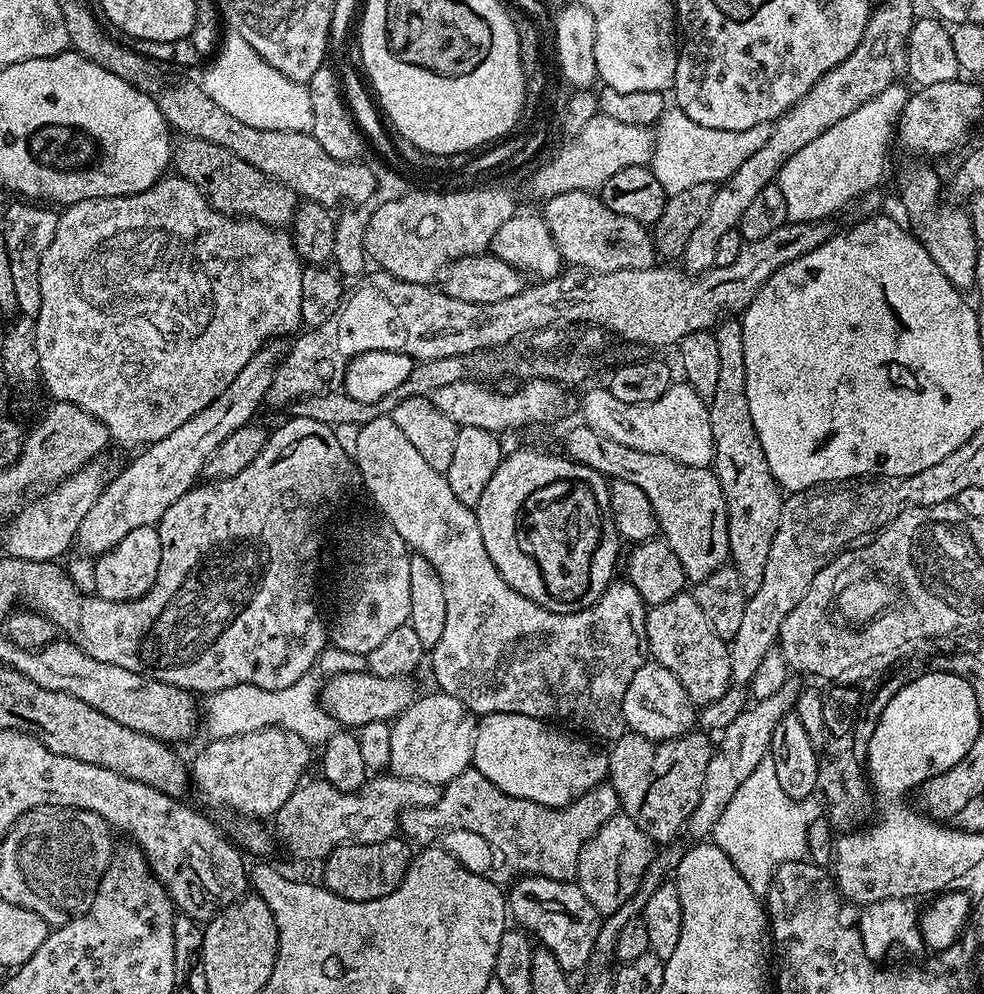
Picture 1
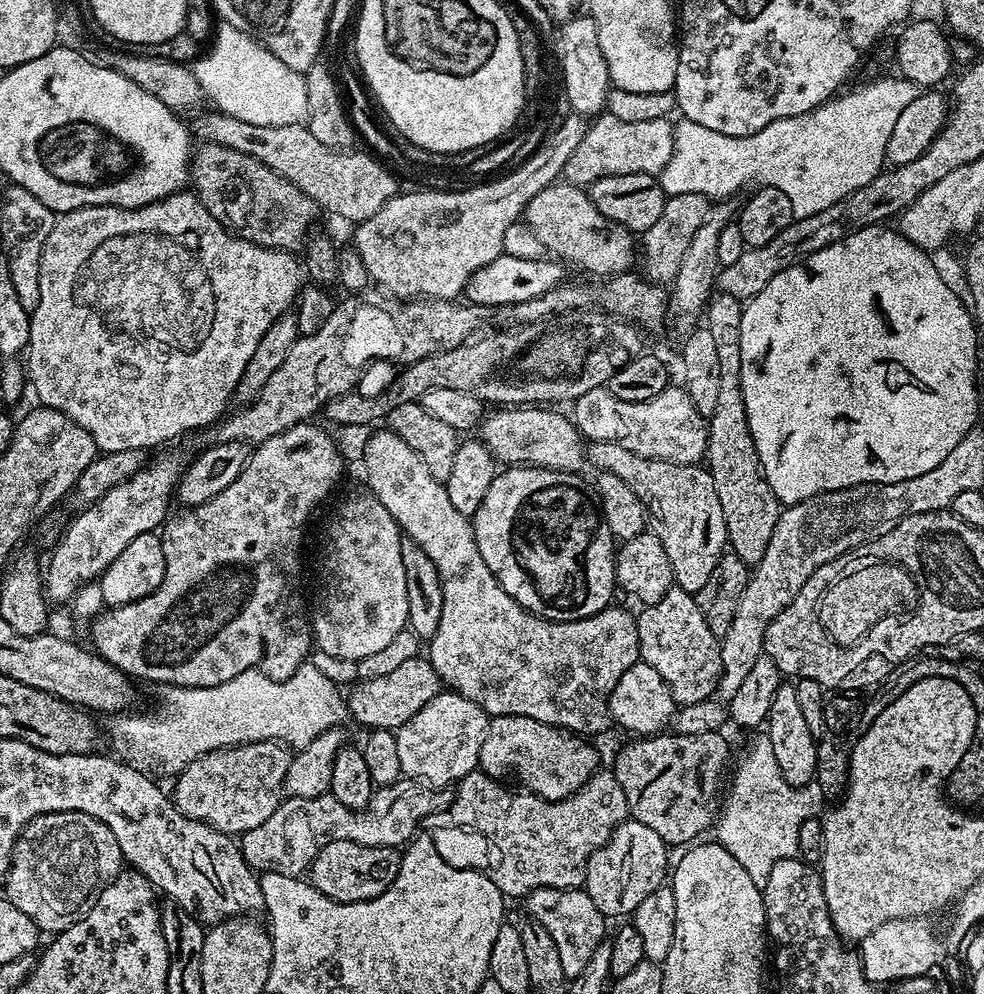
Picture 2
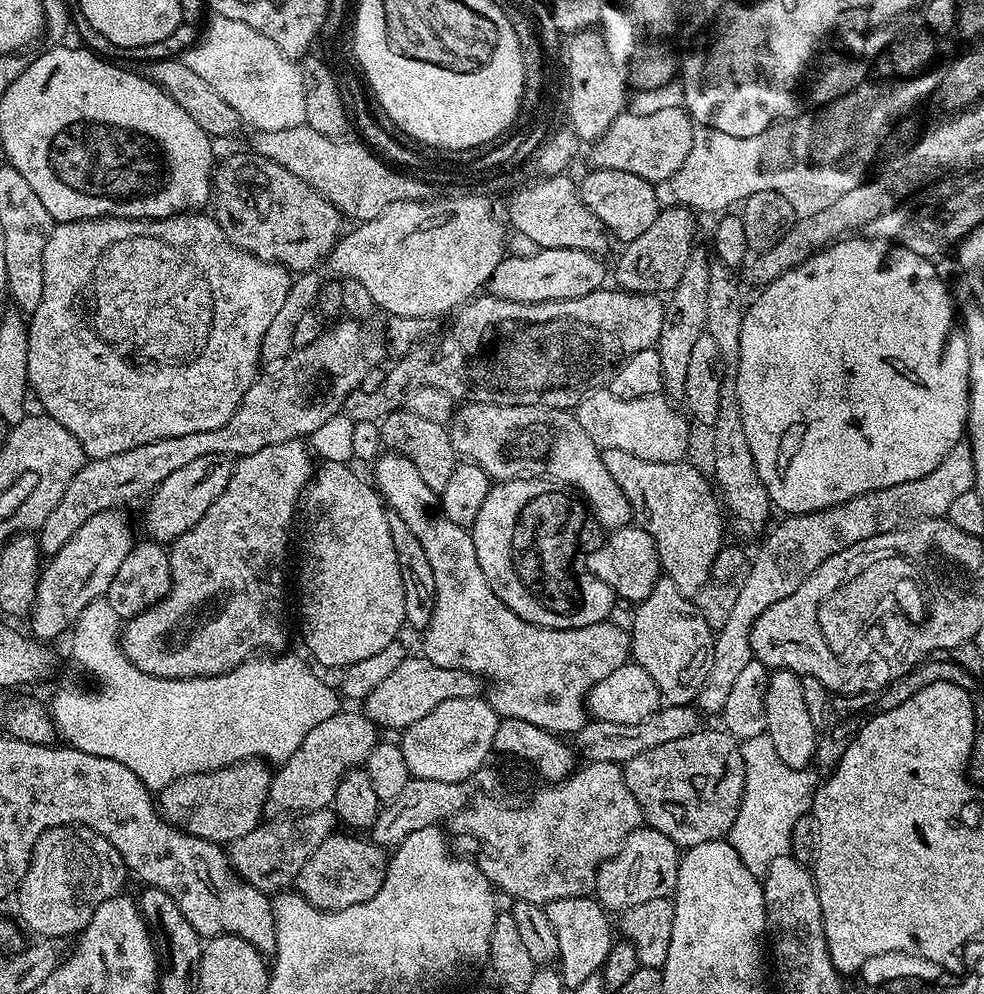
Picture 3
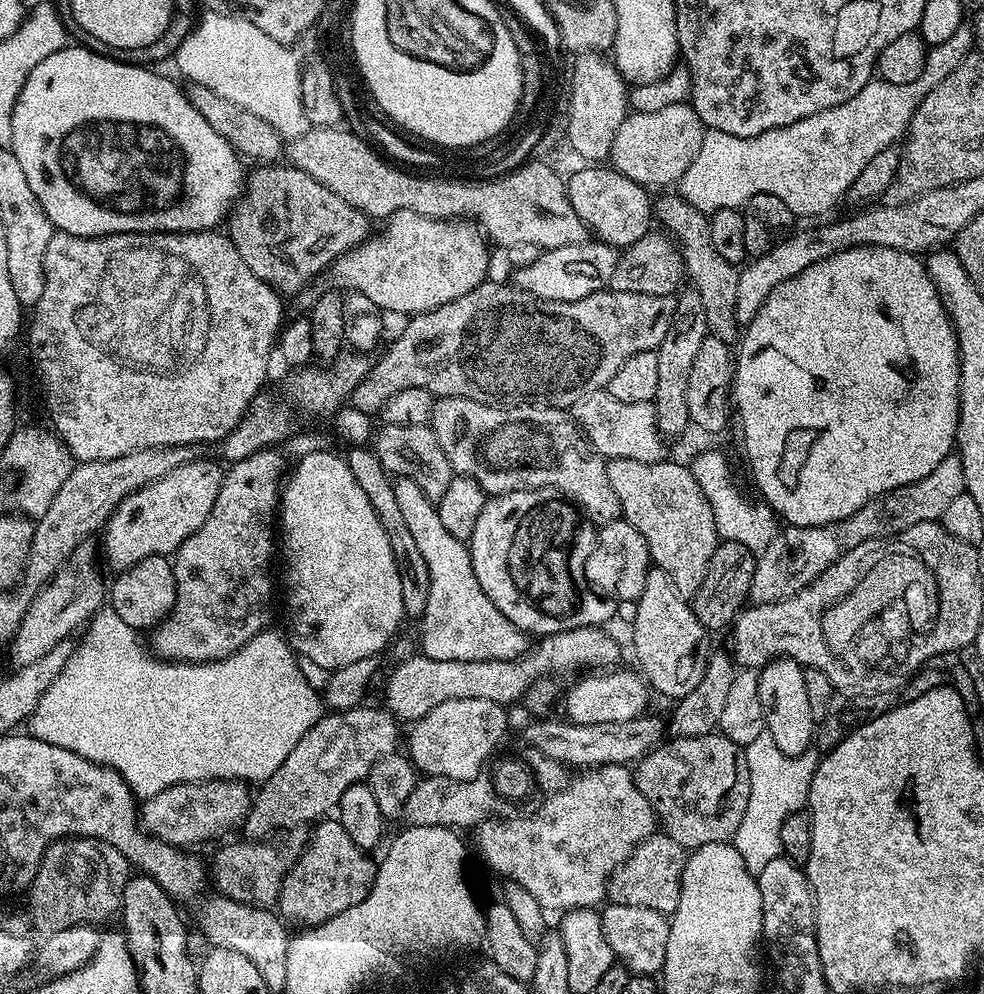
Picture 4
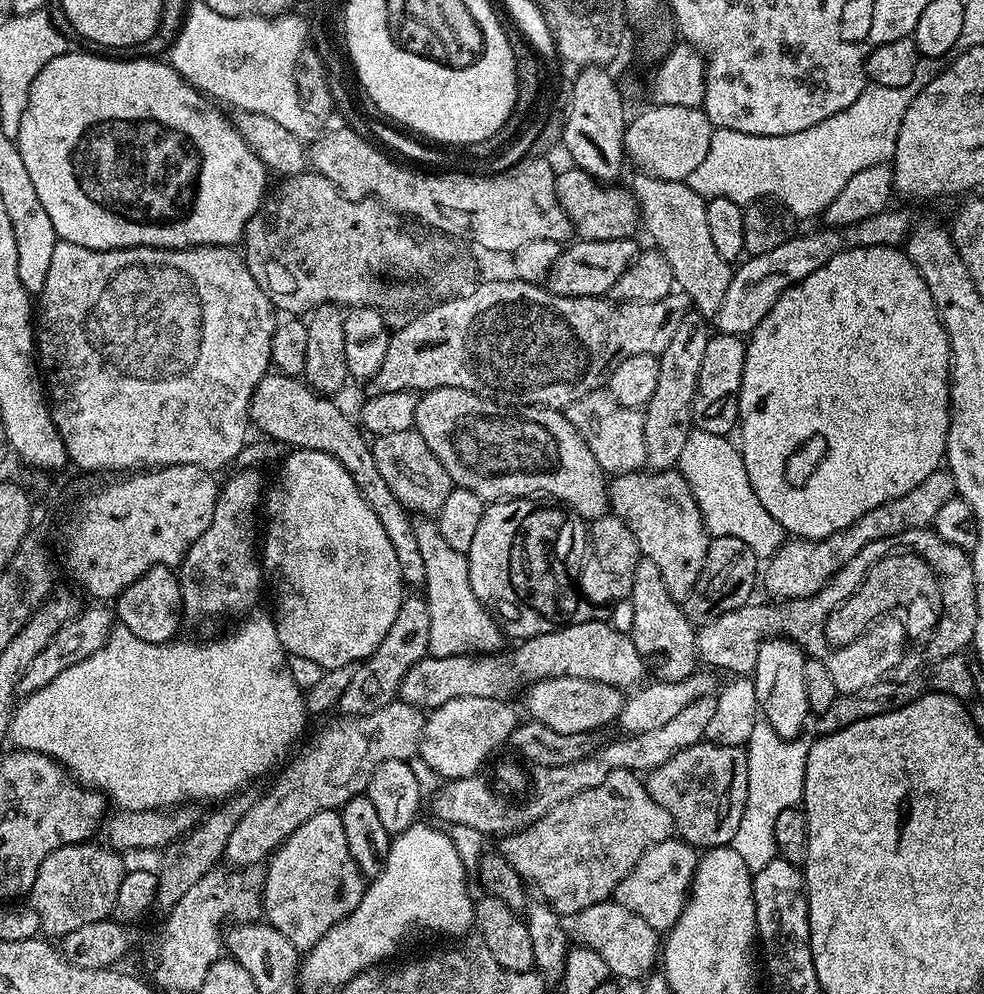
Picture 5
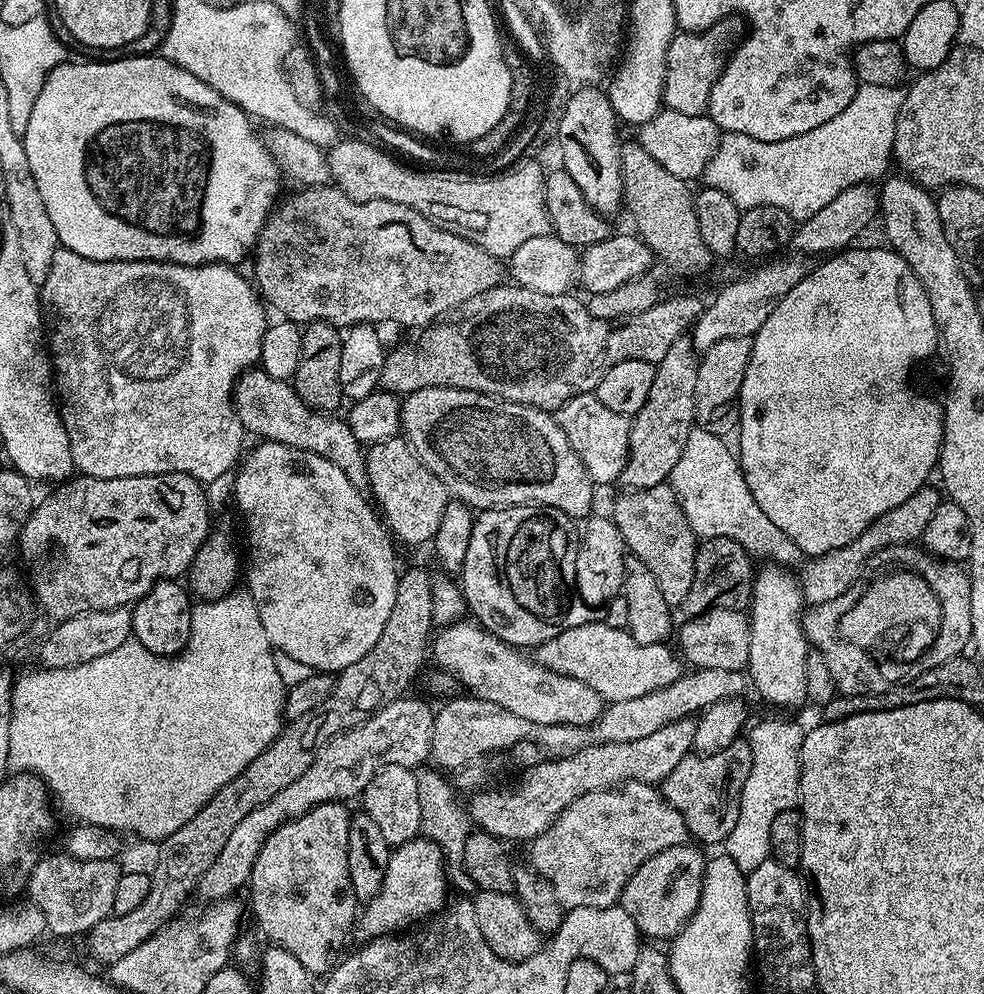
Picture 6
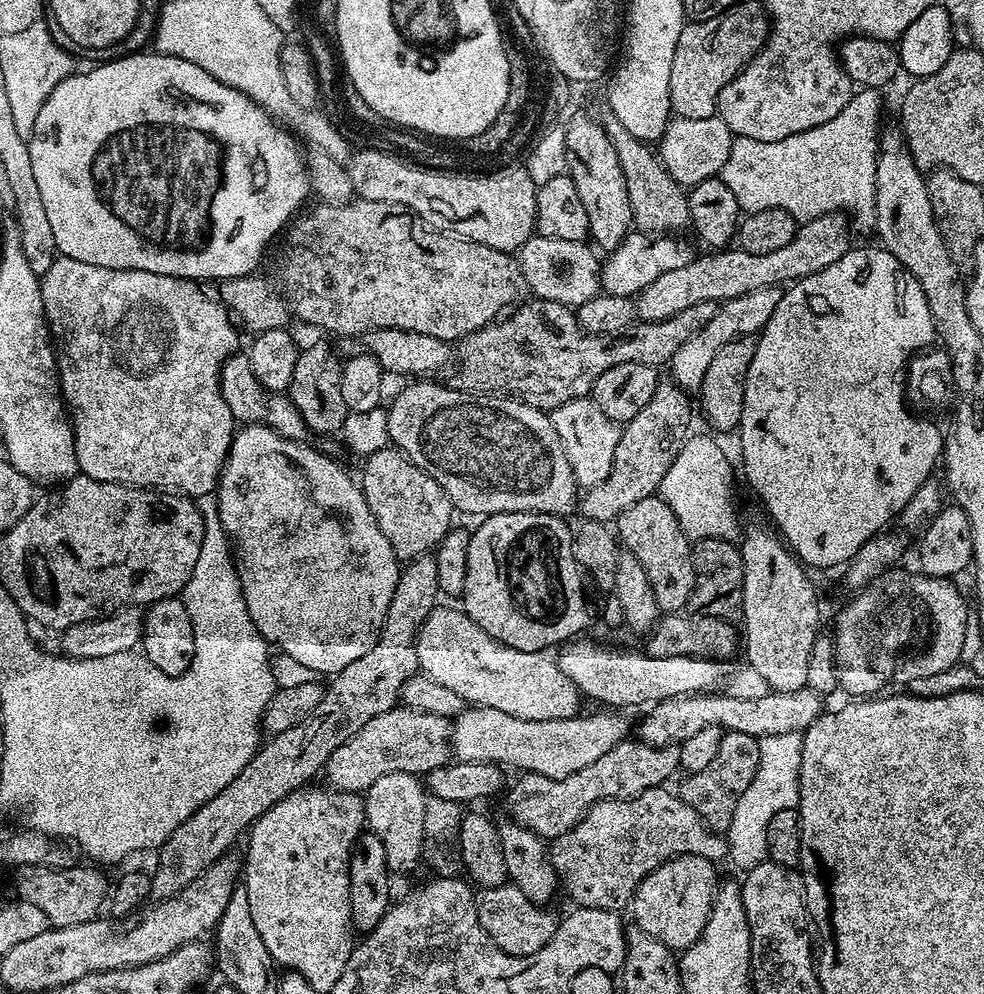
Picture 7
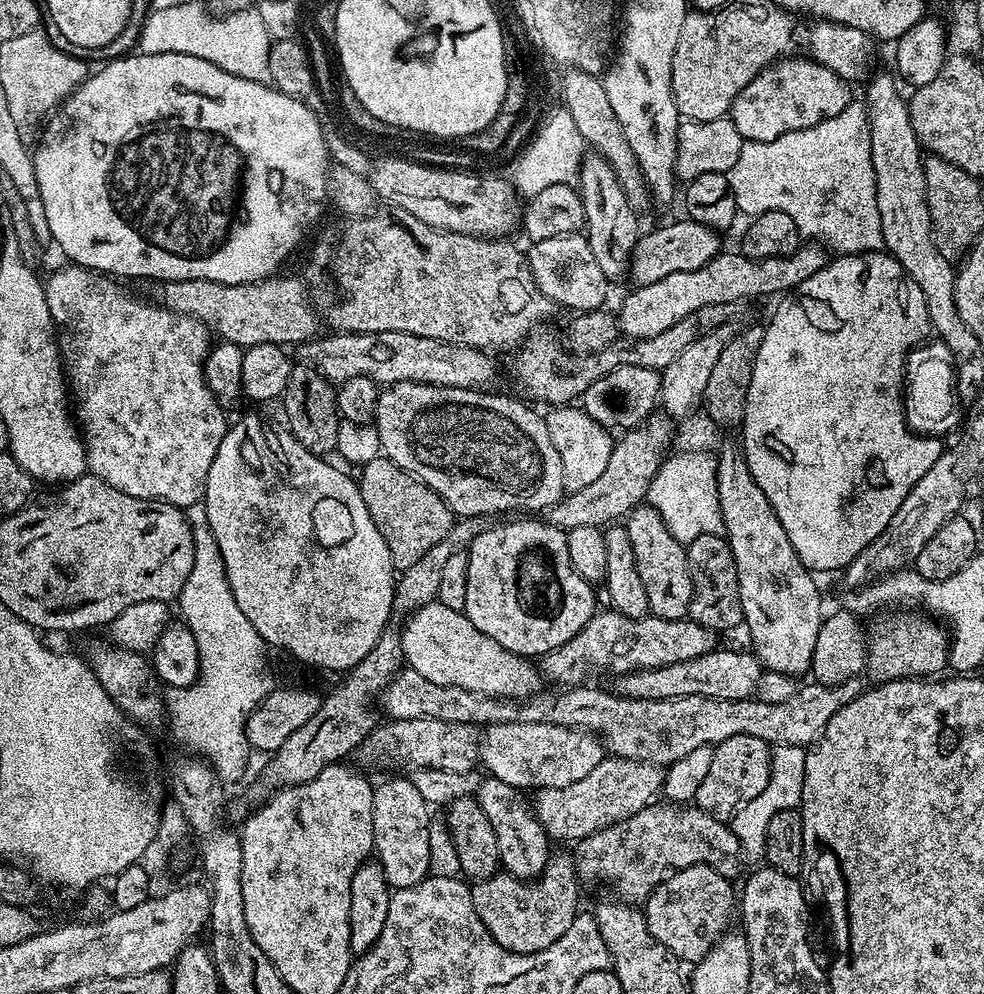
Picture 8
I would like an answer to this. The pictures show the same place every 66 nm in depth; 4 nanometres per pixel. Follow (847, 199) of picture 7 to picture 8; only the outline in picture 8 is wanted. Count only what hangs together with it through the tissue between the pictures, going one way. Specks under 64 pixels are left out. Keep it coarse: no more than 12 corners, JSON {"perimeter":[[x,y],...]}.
{"perimeter":[[868,110],[745,140],[745,217],[842,256],[884,248]]}

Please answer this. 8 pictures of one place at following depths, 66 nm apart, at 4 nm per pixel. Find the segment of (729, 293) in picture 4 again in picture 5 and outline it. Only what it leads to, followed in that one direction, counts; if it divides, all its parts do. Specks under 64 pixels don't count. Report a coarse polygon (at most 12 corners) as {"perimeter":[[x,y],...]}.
{"perimeter":[[640,170],[640,224],[695,311],[715,317],[734,268],[706,200]]}

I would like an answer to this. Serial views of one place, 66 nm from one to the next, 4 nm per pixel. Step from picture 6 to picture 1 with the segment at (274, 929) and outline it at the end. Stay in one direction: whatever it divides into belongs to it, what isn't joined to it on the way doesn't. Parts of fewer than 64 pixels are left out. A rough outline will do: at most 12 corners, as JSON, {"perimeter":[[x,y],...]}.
{"perimeter":[[403,839],[339,844],[323,887],[354,902],[386,898],[412,864]]}

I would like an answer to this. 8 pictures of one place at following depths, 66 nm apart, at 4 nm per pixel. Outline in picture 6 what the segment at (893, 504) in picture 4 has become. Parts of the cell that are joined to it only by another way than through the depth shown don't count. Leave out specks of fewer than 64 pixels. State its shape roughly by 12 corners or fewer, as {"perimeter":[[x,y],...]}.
{"perimeter":[[932,486],[854,542],[803,561],[809,605],[831,604],[884,548],[912,544],[942,502]]}

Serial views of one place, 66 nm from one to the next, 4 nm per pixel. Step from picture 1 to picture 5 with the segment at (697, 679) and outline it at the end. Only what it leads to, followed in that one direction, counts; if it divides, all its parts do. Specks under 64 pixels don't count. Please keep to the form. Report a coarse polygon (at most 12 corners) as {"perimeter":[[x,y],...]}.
{"perimeter":[[641,559],[632,583],[634,646],[659,679],[697,671],[697,629]]}

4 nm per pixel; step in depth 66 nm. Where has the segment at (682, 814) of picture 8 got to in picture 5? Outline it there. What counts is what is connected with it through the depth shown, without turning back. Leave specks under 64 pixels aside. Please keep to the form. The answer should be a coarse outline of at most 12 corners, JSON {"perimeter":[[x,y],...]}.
{"perimeter":[[616,768],[499,841],[561,917],[613,899],[672,819]]}

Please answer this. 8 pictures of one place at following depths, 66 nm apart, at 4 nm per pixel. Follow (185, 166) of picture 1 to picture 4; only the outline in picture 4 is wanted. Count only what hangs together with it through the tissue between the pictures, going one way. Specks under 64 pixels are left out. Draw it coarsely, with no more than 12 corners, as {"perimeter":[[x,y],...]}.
{"perimeter":[[260,166],[226,235],[281,294],[370,235],[291,166]]}

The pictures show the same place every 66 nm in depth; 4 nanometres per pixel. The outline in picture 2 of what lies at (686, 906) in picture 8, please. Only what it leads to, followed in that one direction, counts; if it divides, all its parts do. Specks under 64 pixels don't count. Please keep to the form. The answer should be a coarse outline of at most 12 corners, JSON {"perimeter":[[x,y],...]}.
{"perimeter":[[631,818],[586,866],[605,918],[631,917],[665,883],[669,845]]}

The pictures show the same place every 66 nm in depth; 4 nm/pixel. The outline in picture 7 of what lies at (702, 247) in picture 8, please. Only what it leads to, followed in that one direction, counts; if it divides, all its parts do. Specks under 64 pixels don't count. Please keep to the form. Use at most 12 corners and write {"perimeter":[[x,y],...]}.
{"perimeter":[[628,233],[603,257],[609,296],[635,297],[694,251],[676,234]]}

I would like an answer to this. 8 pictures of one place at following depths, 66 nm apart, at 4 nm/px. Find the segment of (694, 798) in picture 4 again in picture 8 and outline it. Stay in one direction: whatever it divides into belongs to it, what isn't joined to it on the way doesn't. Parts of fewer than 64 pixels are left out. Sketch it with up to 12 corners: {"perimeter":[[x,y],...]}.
{"perimeter":[[734,734],[712,748],[695,807],[728,822],[766,790],[772,748]]}

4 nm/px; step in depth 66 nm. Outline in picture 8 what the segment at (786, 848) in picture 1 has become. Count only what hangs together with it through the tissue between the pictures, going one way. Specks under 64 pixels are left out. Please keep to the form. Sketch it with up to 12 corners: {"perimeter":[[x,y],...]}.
{"perimeter":[[772,748],[766,790],[732,815],[745,861],[764,860],[766,826],[799,809],[806,751]]}

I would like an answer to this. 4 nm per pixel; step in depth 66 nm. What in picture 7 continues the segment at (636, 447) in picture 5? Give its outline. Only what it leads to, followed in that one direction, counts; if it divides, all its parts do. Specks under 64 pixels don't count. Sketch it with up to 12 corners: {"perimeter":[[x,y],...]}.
{"perimeter":[[588,396],[550,415],[577,485],[606,482],[621,425]]}

